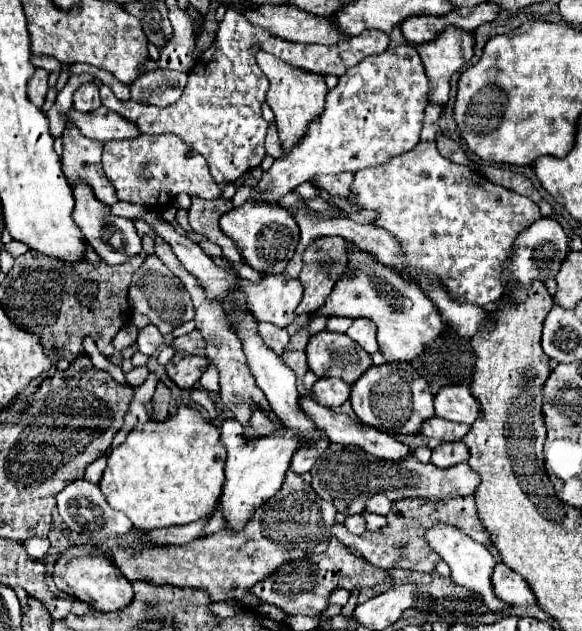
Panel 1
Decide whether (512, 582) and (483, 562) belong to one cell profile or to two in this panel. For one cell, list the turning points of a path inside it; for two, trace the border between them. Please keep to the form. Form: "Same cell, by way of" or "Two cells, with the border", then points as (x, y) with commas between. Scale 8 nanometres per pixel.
Two cells, with the border (498, 560), (494, 572), (492, 573), (493, 590), (502, 601), (505, 601), (507, 602), (507, 604), (510, 605)

